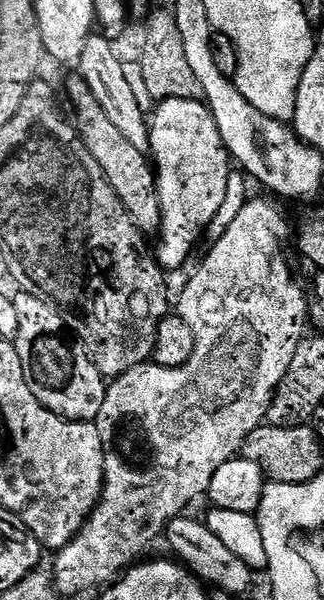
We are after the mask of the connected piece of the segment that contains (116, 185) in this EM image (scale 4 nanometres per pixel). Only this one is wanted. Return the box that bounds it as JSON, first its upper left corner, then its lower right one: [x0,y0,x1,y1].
[65,73,162,237]

